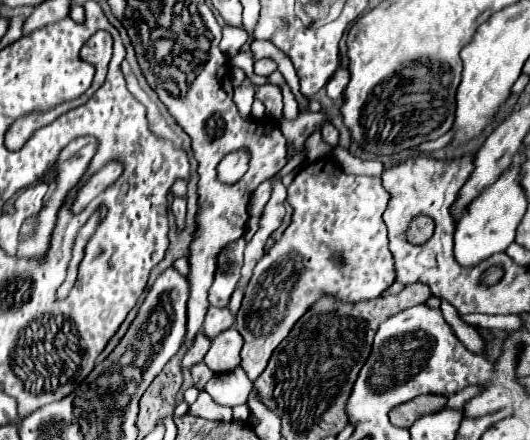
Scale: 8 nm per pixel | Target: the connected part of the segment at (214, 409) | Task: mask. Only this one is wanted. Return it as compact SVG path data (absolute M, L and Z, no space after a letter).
M200 391L198 399L190 405L190 411L188 411L188 413L196 415L196 417L204 417L204 419L220 421L220 423L228 423L228 421L232 421L232 409L214 403L212 397L210 397L206 391Z

